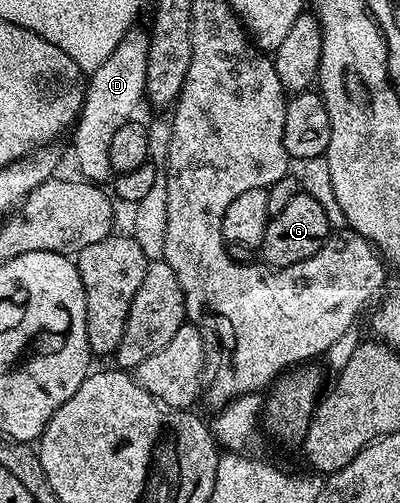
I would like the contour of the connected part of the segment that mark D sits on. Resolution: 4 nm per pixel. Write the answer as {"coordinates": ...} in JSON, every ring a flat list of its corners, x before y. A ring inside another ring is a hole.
{"coordinates":[[140,26,129,28,118,42,114,54,90,73,84,90,84,104,80,115,71,129,72,152,76,155,76,164,80,167,79,175,88,182,104,182,113,175,110,166,110,142,122,126,126,126,145,103,144,87,146,86,146,58,148,57,149,33]]}

